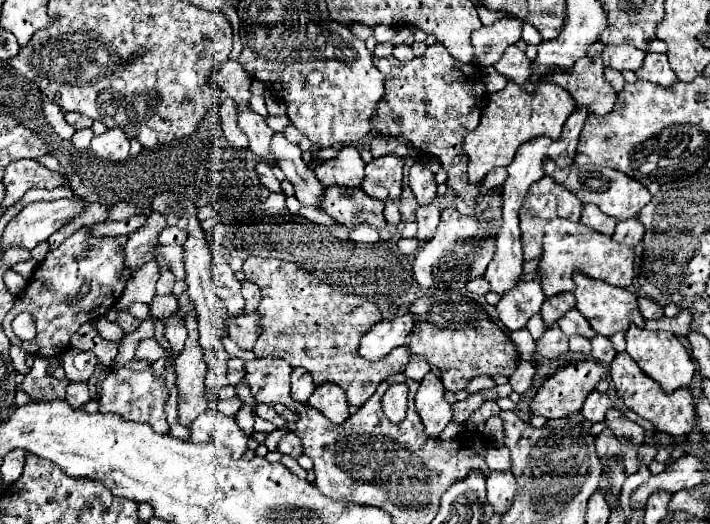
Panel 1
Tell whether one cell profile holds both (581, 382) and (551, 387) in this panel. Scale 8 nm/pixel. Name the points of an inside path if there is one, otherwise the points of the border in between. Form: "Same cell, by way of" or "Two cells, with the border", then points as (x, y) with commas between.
Same cell, by way of (573, 380)

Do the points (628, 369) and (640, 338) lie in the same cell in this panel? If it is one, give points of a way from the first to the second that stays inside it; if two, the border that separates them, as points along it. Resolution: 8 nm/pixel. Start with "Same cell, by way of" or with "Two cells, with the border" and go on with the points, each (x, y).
Two cells, with the border (625, 351), (638, 364), (641, 371), (646, 376), (652, 378), (654, 382), (657, 382), (664, 392), (672, 393), (674, 390), (690, 387)

